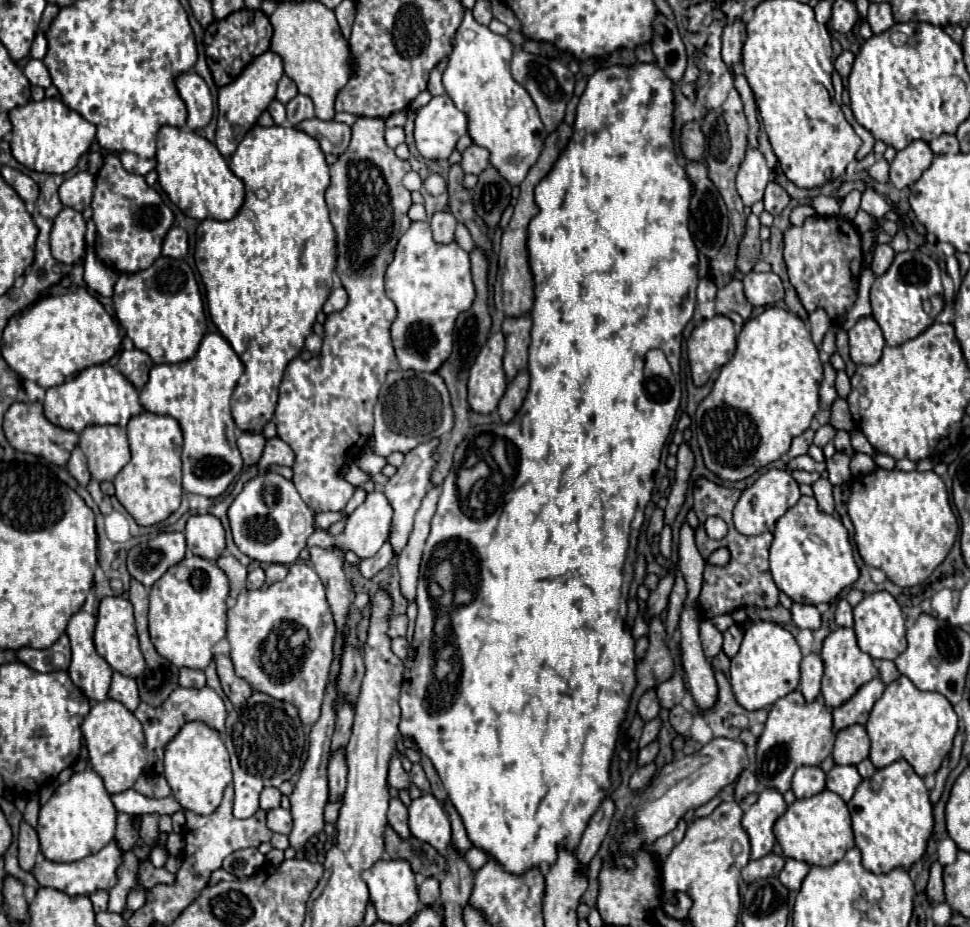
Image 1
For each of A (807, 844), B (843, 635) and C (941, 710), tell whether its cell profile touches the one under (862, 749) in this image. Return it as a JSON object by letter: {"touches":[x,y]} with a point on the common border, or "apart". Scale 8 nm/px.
{"A":"apart","B":"apart","C":{"touches":[869,740]}}

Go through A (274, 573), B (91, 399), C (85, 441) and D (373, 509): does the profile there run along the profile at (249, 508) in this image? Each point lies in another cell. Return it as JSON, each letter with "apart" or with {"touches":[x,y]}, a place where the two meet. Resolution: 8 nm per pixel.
{"A":{"touches":[276,562]},"B":"apart","C":"apart","D":{"touches":[307,538]}}

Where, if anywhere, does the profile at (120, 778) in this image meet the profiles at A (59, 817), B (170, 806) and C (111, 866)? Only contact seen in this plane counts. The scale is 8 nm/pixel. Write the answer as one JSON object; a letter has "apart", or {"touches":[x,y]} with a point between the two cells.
{"A":{"touches":[101,779]},"B":{"touches":[122,791]},"C":"apart"}

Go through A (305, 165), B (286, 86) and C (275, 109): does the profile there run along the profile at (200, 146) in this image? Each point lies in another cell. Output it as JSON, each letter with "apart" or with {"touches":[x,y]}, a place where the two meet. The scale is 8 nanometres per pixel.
{"A":{"touches":[242,203]},"B":"apart","C":"apart"}

